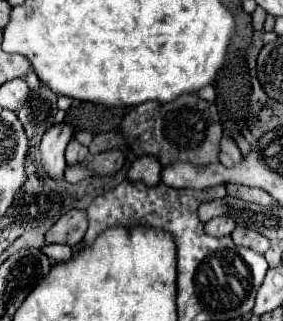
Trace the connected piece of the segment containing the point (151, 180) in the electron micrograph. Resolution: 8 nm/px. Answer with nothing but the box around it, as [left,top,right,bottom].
[127,156,161,186]

